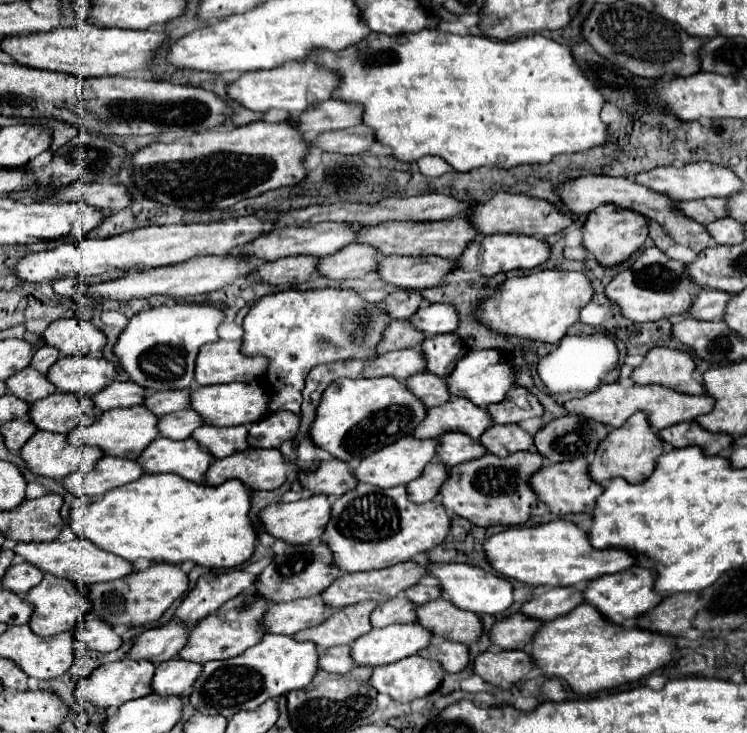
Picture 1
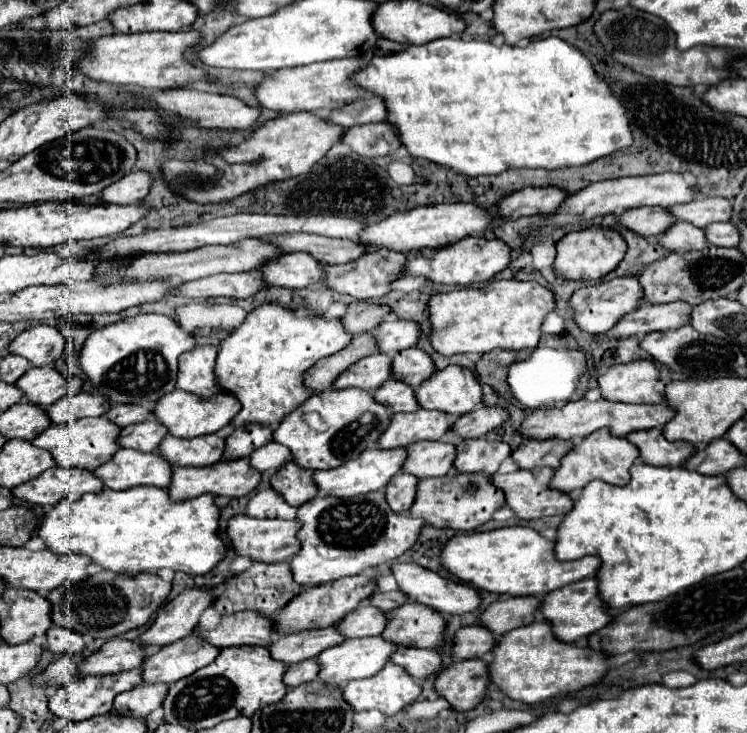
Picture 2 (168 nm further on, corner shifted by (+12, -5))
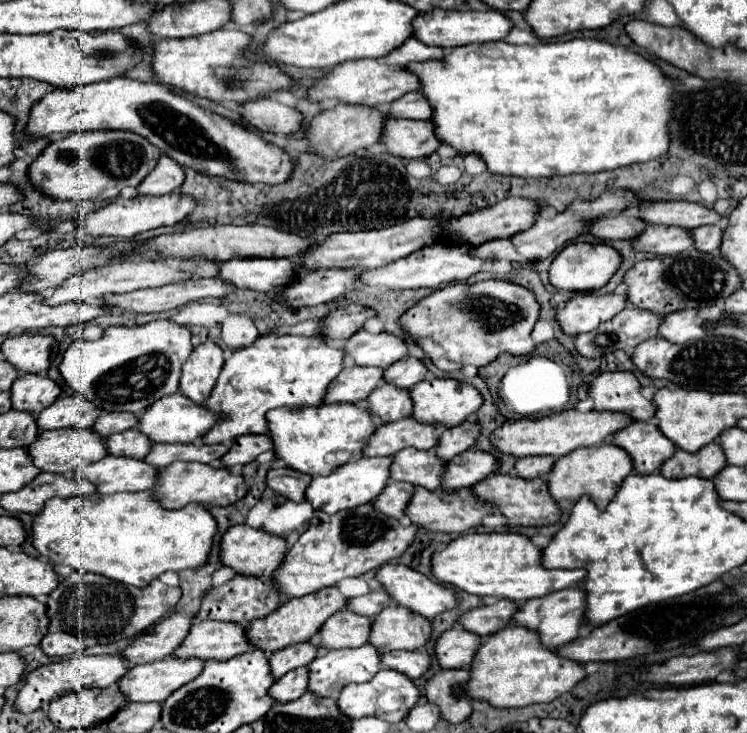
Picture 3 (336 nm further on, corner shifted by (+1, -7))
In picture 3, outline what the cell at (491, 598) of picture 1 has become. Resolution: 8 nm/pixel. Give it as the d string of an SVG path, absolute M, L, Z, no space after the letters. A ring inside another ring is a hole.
M385 564L377 570L375 578L399 606L405 606L423 618L435 618L457 606L457 596L451 588L437 584L403 564Z

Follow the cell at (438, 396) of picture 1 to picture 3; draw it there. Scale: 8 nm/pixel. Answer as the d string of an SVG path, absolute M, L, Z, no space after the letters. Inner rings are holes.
M383 382L371 392L371 396L367 396L365 408L381 422L395 422L411 414L411 398L407 390Z

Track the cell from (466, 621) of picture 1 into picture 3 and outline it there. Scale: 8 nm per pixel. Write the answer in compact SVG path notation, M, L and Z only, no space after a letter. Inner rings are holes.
M389 604L371 622L369 644L373 644L380 654L394 650L414 651L424 647L431 636L429 620Z

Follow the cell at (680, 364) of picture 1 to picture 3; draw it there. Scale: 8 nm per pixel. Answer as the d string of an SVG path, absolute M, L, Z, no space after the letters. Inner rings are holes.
M605 372L593 380L587 394L597 412L623 412L631 420L651 420L653 402L641 396L641 386L631 372Z

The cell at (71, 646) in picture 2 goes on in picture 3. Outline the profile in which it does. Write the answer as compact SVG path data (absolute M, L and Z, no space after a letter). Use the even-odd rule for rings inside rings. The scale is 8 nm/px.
M49 632L41 640L41 650L51 658L73 656L73 654L79 654L83 648L85 646L77 636L71 636L65 632Z

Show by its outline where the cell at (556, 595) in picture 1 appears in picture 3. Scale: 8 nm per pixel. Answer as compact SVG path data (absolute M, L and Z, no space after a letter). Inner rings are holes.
M499 600L497 604L491 606L479 606L473 610L467 610L465 614L461 614L457 618L457 622L477 634L477 636L489 636L491 632L497 632L499 628L503 628L507 624L507 620L511 620L511 614L515 612L517 604L511 600Z

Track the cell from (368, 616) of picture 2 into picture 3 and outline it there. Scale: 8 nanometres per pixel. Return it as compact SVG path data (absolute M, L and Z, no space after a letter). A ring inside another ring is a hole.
M335 612L319 630L319 648L359 648L369 640L371 620L365 616L355 616L353 612Z

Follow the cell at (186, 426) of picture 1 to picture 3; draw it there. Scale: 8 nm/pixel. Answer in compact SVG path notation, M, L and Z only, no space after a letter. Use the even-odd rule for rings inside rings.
M137 428L119 432L119 434L111 434L105 444L107 444L109 454L129 456L129 458L137 458L137 460L143 460L151 448L149 438L145 438Z

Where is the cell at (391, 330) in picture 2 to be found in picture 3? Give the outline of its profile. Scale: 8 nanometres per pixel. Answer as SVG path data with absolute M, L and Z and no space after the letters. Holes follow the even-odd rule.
M359 330L347 340L343 352L353 360L355 366L387 368L393 362L407 356L407 344L393 334L385 334L385 332L371 334Z

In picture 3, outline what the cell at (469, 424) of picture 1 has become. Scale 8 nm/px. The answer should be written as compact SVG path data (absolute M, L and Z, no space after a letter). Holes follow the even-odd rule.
M403 418L399 422L379 424L369 436L363 456L393 456L395 452L413 446L419 450L435 448L439 432L427 424L419 424L413 418Z

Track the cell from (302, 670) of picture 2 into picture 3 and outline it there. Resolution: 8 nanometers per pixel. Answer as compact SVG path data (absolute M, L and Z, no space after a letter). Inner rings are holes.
M295 668L291 672L287 672L285 676L281 676L279 680L275 680L275 684L271 686L269 694L275 702L291 702L299 696L303 696L307 690L307 668Z

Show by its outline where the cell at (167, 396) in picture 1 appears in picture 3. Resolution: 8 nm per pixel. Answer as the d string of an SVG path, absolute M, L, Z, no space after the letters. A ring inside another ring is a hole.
M103 412L95 424L91 426L93 432L97 432L99 436L109 436L115 432L125 432L129 428L137 426L137 416L129 414L129 412Z

